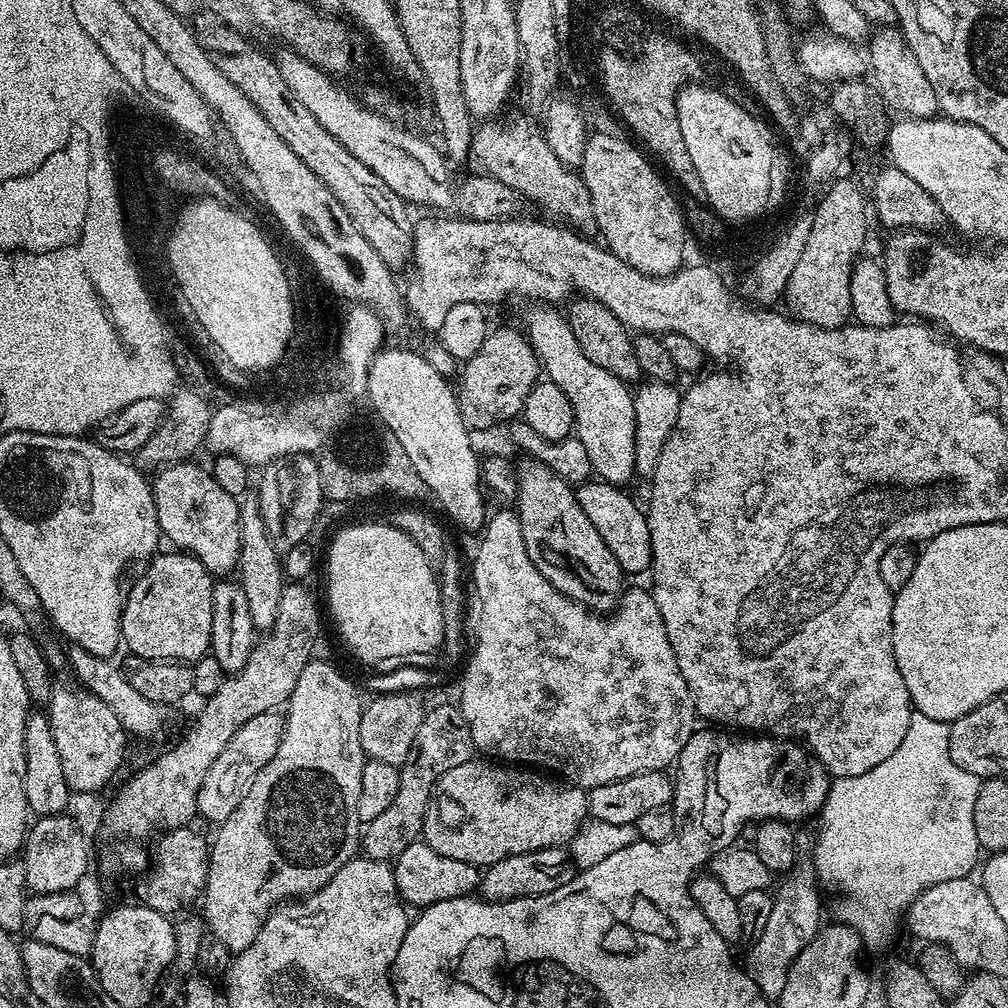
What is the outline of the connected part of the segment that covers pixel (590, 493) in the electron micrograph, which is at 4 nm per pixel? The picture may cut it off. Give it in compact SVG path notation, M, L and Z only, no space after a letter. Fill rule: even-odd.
M589 478L576 488L578 506L586 513L586 518L602 534L602 542L610 546L610 554L618 558L621 573L644 572L652 567L652 547L650 546L650 526L643 507L640 508L624 493L623 487L607 484L599 478Z

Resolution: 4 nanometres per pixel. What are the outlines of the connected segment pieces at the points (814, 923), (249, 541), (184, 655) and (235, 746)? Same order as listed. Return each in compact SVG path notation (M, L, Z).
M798 862L781 880L783 880L782 886L777 887L773 897L765 929L753 939L751 943L753 945L746 962L744 961L744 969L748 976L769 1000L779 999L794 958L816 937L822 926L818 894L819 876L816 875L816 869L811 863Z
M245 499L240 504L240 563L238 582L246 590L246 602L250 602L250 619L257 633L269 632L278 618L278 606L282 602L282 590L286 583L281 553L272 545L272 535L262 522L259 503Z
M179 550L161 551L147 561L144 573L136 580L133 588L129 587L124 601L124 613L120 623L120 635L123 647L131 655L143 660L167 660L191 665L209 655L212 647L212 585L211 572L198 562L198 558Z
M276 712L257 714L255 718L250 718L250 722L246 722L246 726L242 726L242 730L238 730L234 738L226 742L226 746L222 746L222 754L218 754L210 770L206 770L206 778L198 790L197 813L201 817L204 815L212 826L219 826L226 818L230 818L238 802L242 802L258 770L262 770L262 766L266 766L266 762L270 762L270 758L278 754L283 733L284 721Z

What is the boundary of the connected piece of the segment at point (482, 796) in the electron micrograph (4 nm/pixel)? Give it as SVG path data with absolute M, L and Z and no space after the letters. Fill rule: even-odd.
M473 758L446 771L437 781L422 840L446 858L490 866L511 856L540 854L543 848L567 845L587 816L585 789L536 770Z

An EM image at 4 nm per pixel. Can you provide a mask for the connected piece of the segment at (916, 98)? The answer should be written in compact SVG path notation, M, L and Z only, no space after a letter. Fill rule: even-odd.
M880 26L875 29L872 40L867 41L873 63L871 75L876 78L875 91L885 105L887 103L896 114L907 114L912 118L932 118L937 115L934 86L926 79L922 66L918 66L918 58L914 58L914 50L904 41L904 33L899 27Z

